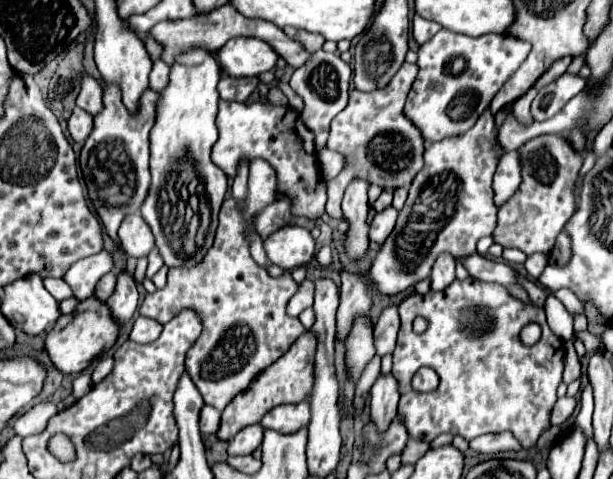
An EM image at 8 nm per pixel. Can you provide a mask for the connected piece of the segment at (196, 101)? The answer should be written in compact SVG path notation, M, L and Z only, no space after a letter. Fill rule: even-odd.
M196 47L176 55L168 85L156 101L150 161L152 181L142 203L142 217L150 225L156 247L168 267L200 261L214 239L218 209L228 191L228 177L210 161L212 145L218 139L214 123L218 111L218 81L220 73L212 51Z

